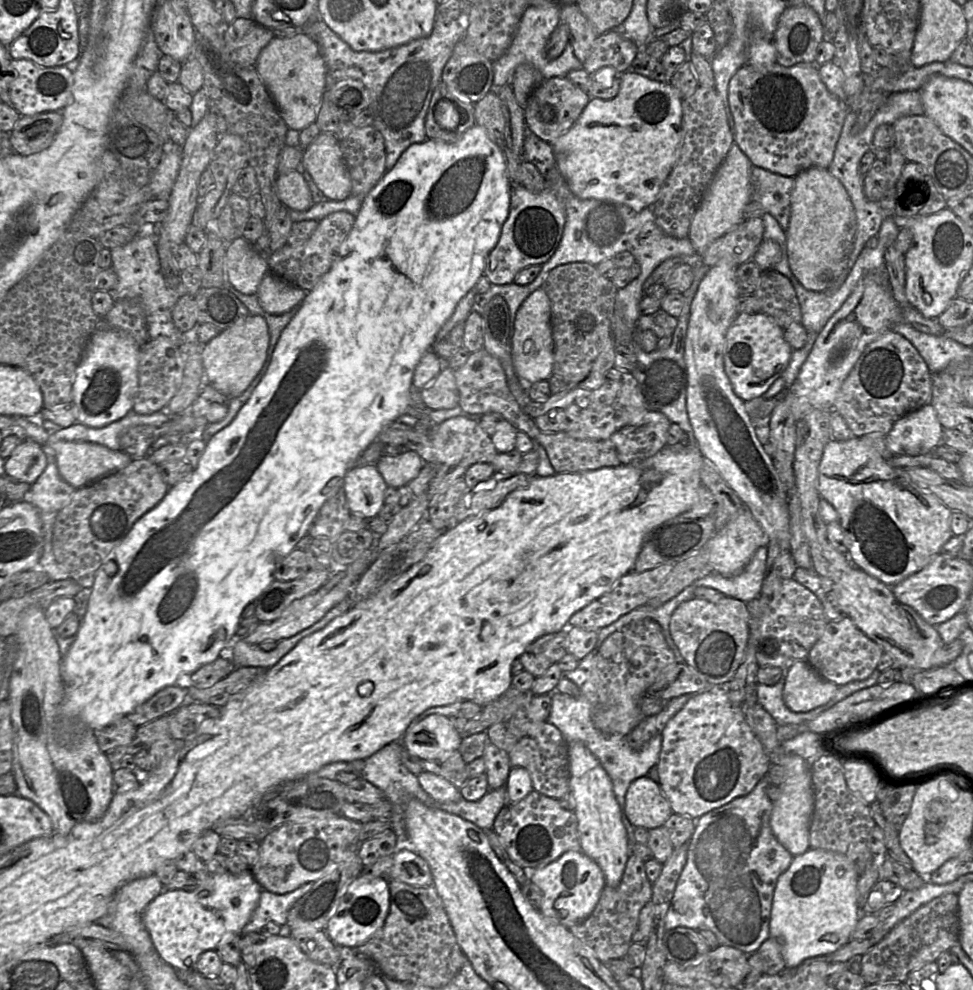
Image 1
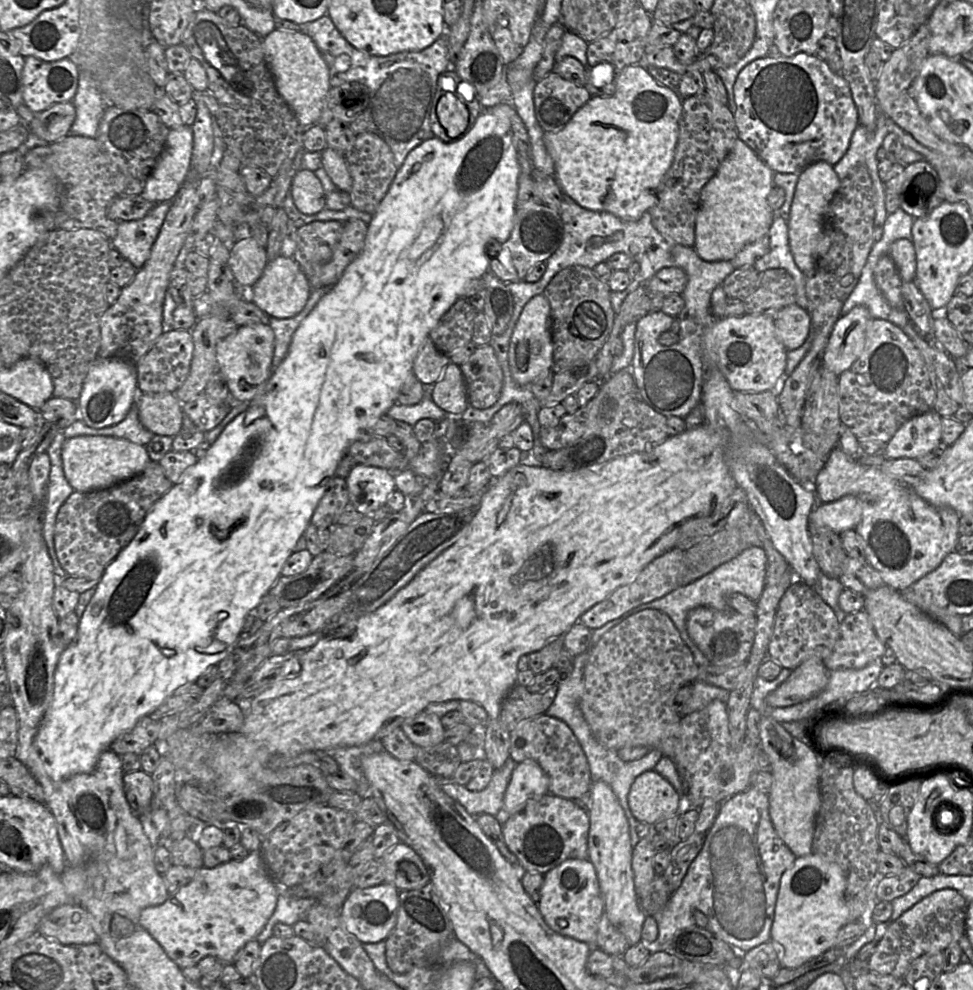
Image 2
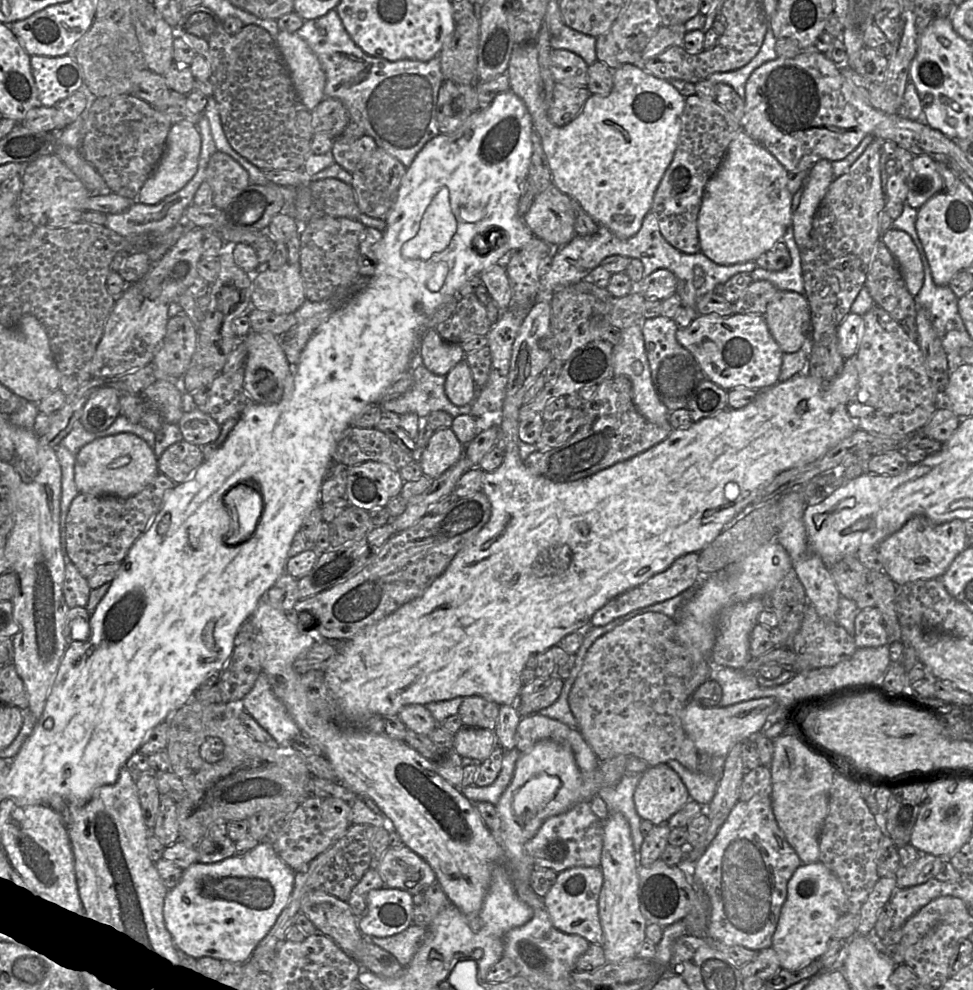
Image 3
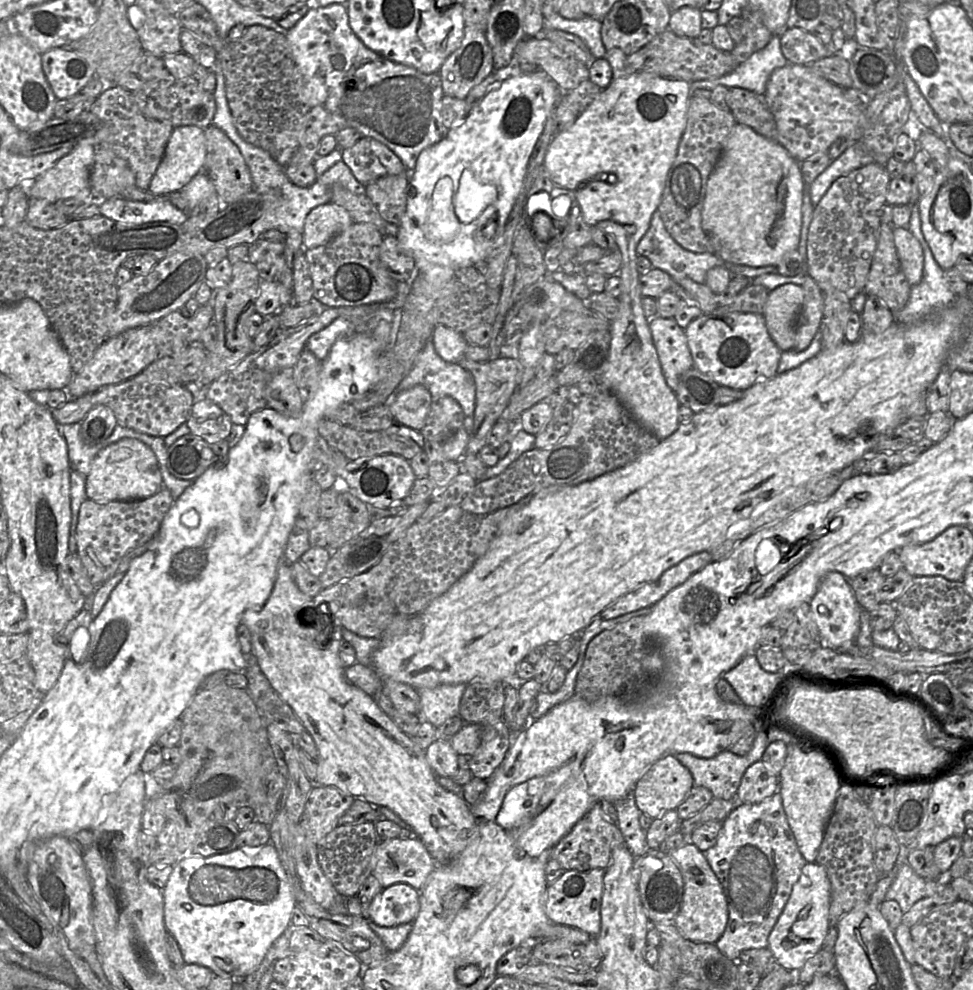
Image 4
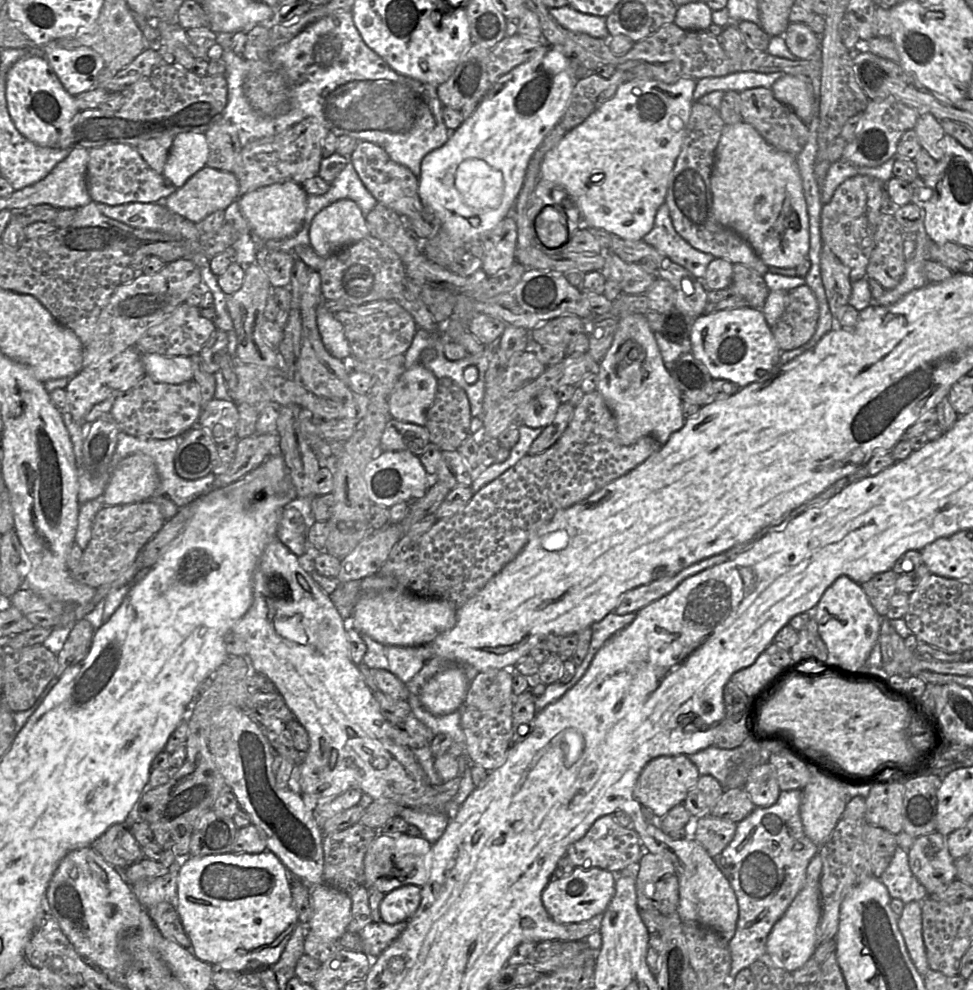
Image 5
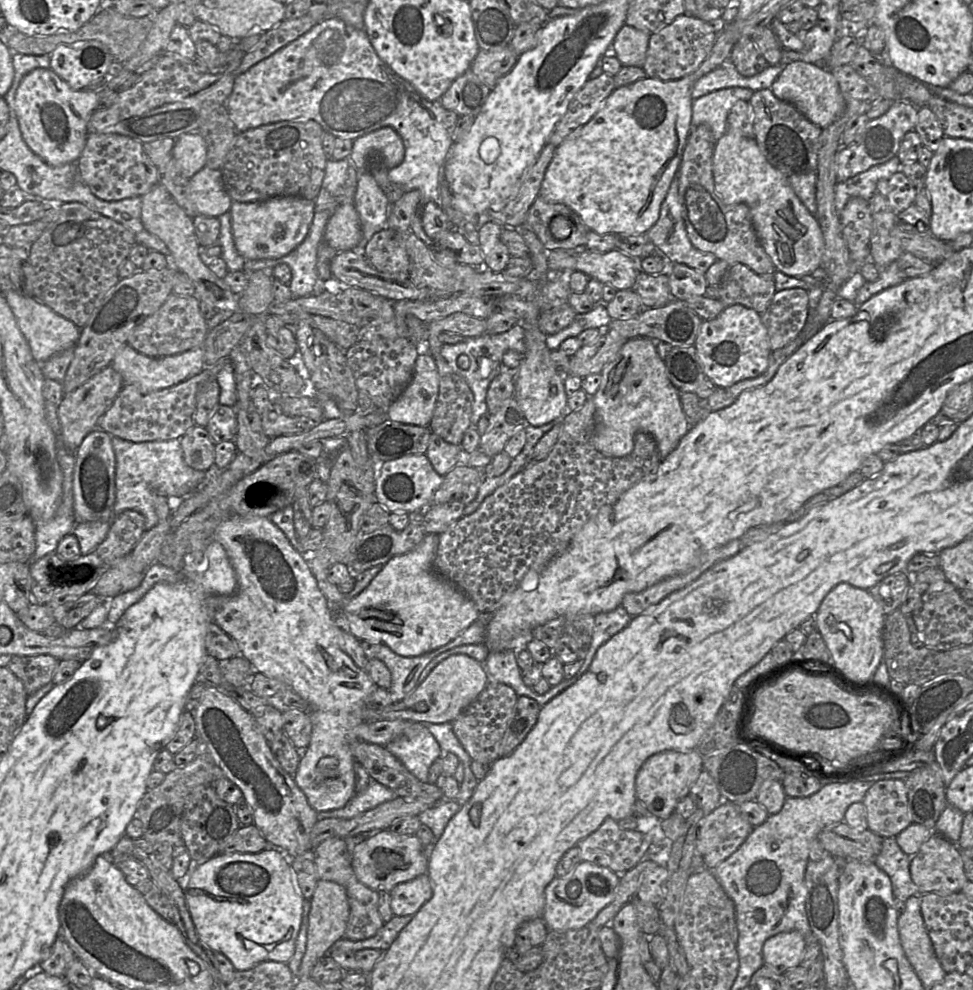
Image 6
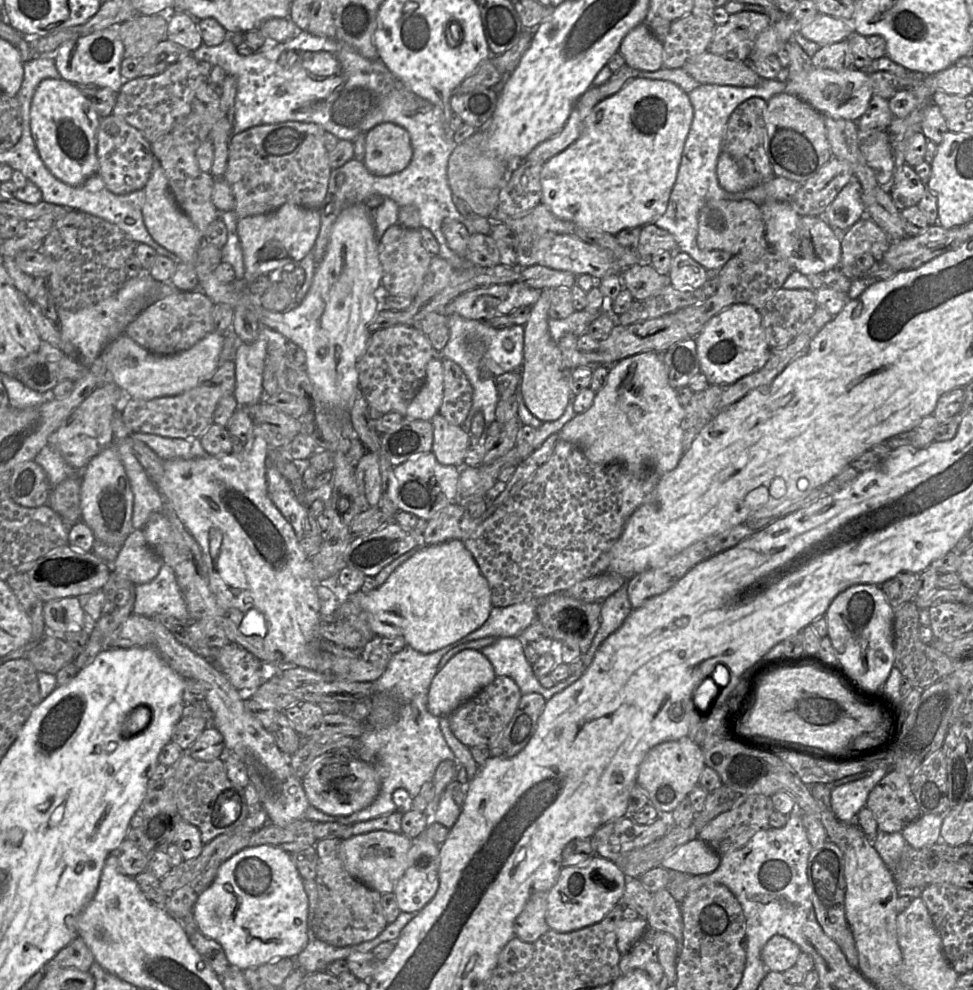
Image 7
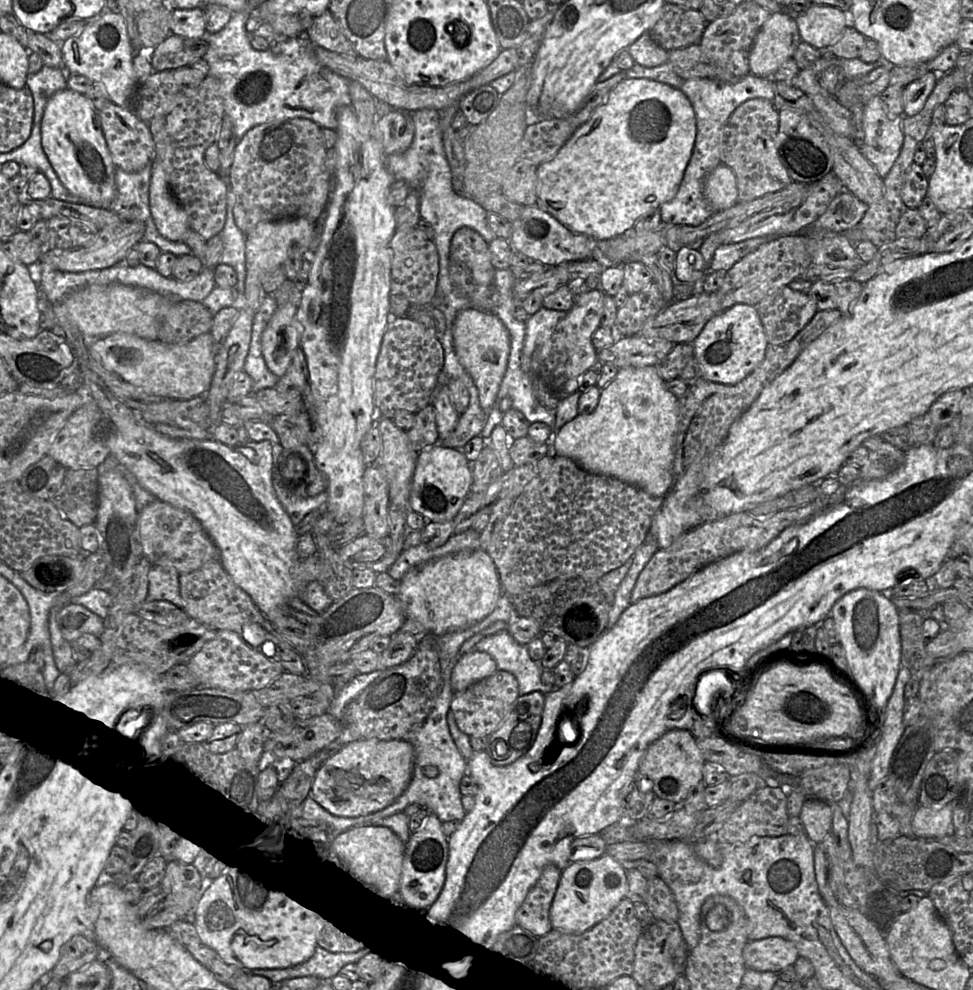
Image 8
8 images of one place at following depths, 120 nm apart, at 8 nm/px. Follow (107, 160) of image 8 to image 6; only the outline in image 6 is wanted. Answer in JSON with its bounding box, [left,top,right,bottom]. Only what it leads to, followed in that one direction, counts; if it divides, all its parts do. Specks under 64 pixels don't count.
[14,68,98,166]

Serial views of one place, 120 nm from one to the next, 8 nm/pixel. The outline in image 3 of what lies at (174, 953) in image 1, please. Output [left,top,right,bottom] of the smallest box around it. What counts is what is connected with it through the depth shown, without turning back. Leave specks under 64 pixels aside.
[163,842,296,967]

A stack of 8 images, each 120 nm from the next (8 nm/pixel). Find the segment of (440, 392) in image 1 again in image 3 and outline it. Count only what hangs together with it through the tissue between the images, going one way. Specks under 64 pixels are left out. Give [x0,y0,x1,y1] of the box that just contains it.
[444,359,478,406]

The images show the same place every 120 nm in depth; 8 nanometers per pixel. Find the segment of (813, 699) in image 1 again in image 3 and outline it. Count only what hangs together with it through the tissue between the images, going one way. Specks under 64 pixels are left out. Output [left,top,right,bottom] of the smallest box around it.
[683,697,778,758]

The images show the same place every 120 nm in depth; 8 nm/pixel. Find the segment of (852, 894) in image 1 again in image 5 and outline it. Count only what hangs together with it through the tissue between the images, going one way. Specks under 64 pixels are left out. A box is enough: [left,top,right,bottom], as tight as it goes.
[767,853,822,973]

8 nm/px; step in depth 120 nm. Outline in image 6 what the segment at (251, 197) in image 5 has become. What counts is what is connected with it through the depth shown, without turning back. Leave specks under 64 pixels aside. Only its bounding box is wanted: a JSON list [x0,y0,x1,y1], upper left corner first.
[230,196,315,260]

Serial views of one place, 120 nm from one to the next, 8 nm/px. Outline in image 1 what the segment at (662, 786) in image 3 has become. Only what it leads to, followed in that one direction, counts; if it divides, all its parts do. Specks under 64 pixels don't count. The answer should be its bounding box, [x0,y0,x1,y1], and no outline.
[625,775,672,830]

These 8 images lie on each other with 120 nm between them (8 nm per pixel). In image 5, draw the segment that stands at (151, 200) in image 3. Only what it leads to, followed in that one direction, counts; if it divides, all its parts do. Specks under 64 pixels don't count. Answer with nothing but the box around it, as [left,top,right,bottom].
[162,132,209,188]

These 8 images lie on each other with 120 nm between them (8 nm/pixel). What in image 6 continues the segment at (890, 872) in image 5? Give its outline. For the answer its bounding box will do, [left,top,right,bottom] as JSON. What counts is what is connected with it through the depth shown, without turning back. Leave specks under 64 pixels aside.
[875,837,918,902]

